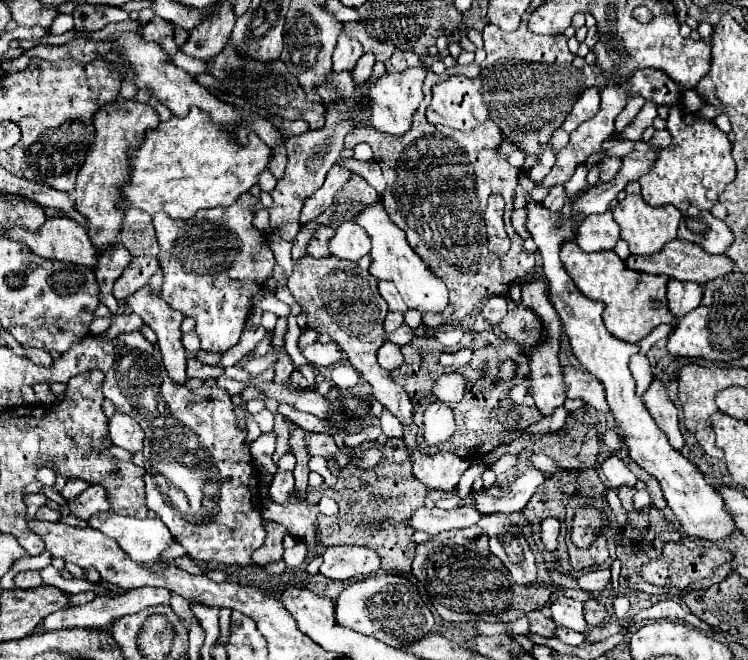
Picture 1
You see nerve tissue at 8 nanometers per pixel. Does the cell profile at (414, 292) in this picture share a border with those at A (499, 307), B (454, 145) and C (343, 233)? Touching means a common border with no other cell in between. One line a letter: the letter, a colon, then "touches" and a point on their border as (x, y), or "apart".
A: apart
B: touches (415, 250)
C: touches (365, 232)

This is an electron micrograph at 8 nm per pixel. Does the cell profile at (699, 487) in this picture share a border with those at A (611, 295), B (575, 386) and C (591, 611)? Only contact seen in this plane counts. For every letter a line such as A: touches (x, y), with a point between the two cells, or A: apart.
A: touches (590, 298)
B: touches (601, 384)
C: apart

